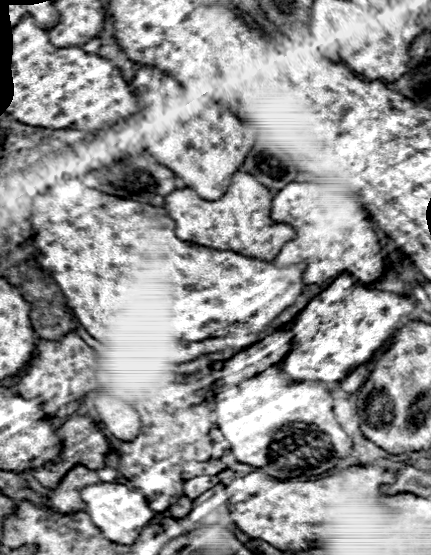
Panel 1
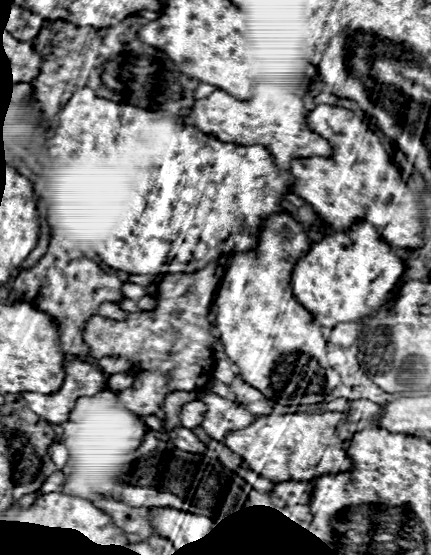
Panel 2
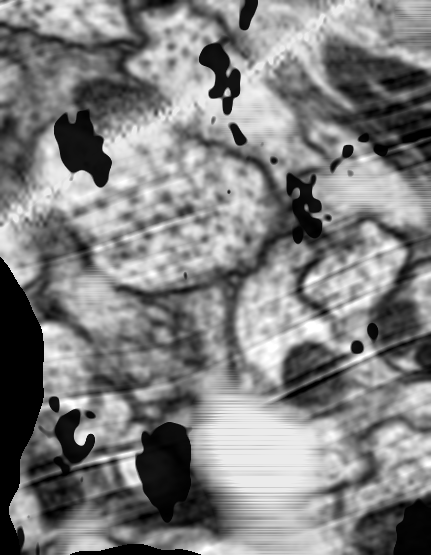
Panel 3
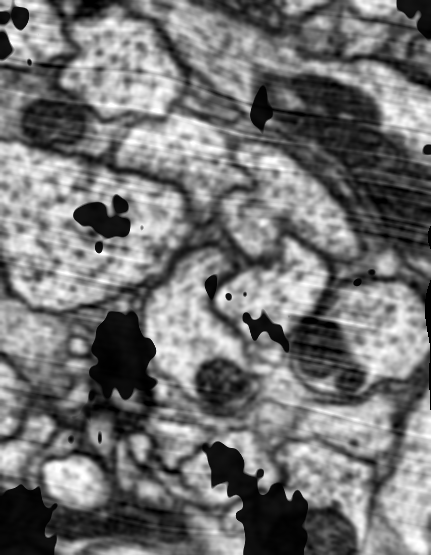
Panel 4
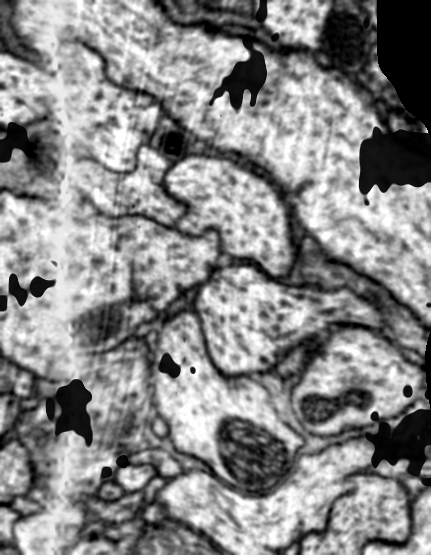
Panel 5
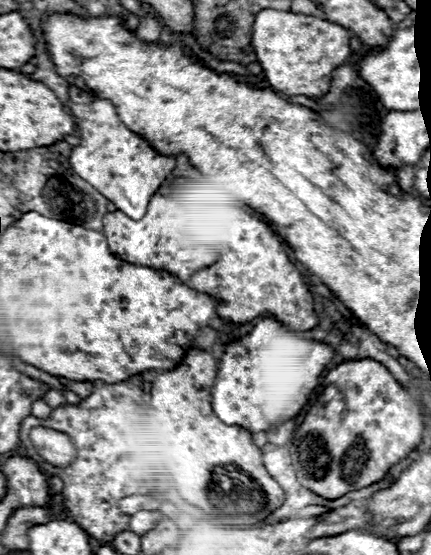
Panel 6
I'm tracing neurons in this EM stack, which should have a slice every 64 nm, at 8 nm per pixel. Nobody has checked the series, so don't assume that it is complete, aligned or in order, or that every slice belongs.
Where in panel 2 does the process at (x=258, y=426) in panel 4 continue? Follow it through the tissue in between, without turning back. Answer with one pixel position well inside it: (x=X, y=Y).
(x=362, y=413)

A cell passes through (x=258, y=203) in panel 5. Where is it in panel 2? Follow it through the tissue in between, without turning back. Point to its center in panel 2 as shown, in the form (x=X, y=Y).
(x=362, y=182)

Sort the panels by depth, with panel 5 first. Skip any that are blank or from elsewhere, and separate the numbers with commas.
5, 1, 6, 2, 3, 4

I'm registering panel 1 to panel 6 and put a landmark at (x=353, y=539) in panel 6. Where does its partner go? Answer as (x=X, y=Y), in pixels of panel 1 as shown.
(x=411, y=503)

